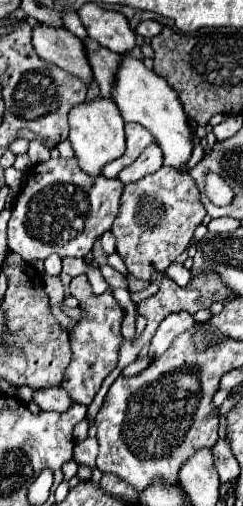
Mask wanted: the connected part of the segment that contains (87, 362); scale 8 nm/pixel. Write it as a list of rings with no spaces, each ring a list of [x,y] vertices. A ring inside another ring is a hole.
[[[79,274],[71,280],[71,296],[75,296],[81,306],[83,306],[83,318],[75,324],[73,332],[71,332],[71,348],[73,348],[73,358],[71,364],[65,370],[65,378],[61,388],[67,390],[67,394],[79,402],[89,406],[93,396],[97,394],[97,390],[101,388],[103,380],[107,374],[111,374],[117,366],[117,352],[121,346],[121,320],[123,320],[123,312],[117,304],[117,300],[113,298],[113,292],[107,290],[99,296],[93,294],[87,276]]]

